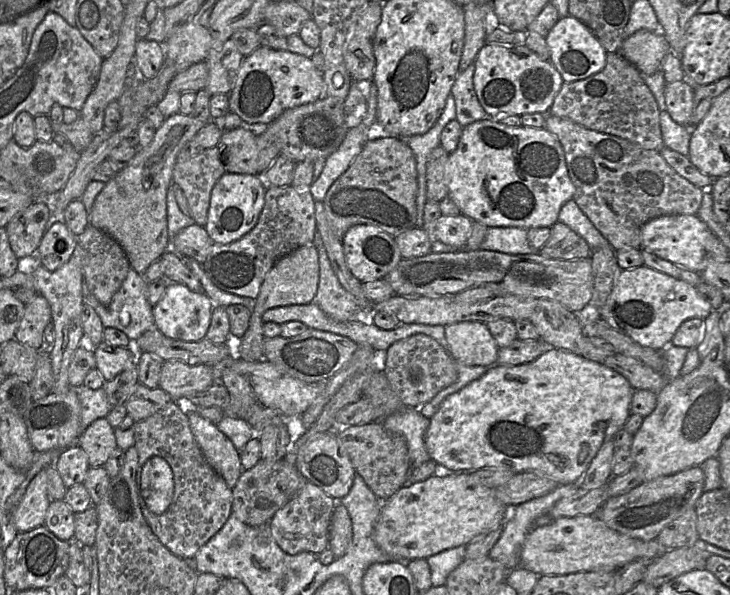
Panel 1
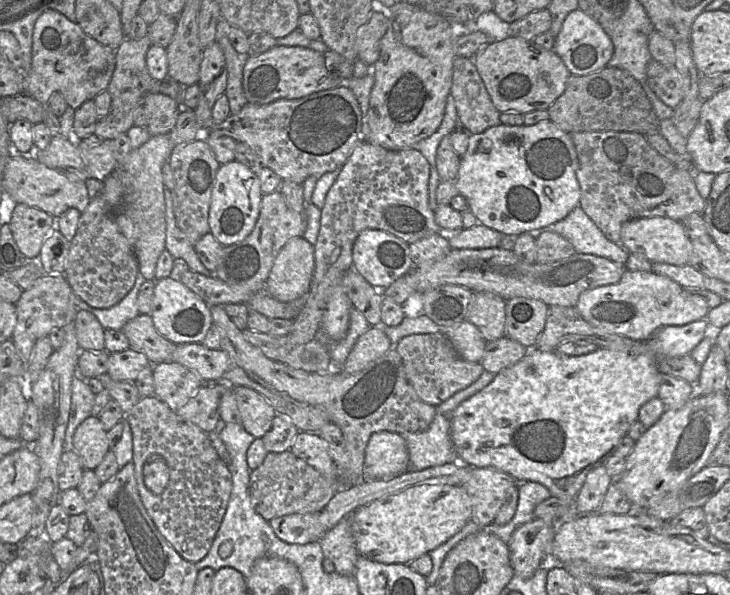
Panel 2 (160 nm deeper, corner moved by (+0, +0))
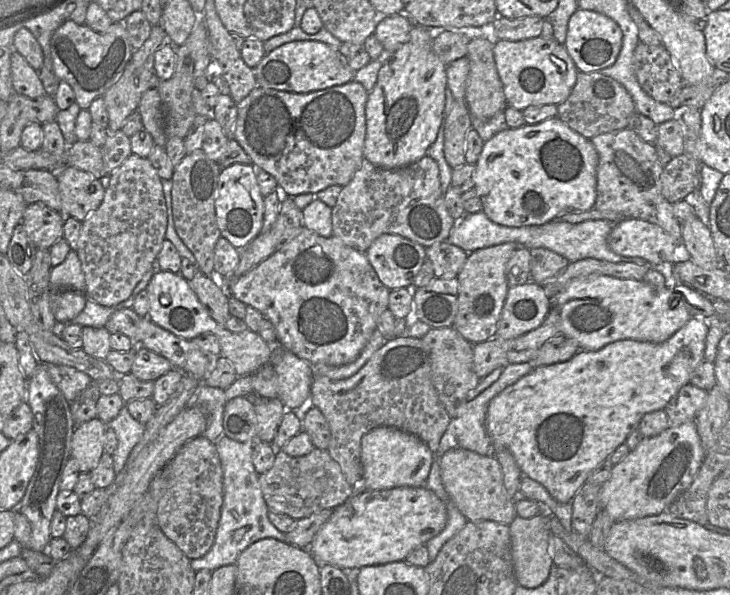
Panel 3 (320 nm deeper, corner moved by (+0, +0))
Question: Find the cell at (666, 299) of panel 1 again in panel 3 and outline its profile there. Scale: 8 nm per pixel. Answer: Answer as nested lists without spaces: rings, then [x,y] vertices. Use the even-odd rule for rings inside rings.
[[[591,274],[571,281],[565,289],[553,295],[553,306],[560,312],[561,334],[575,339],[581,350],[599,350],[609,343],[623,339],[661,343],[692,318],[681,294],[673,293],[670,286],[655,287],[643,280],[602,274]]]

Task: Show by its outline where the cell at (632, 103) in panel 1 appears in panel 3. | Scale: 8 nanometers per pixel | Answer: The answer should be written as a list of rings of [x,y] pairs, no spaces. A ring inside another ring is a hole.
[[[581,71],[577,73],[576,83],[570,95],[557,105],[557,108],[557,117],[588,139],[627,128],[631,116],[636,112],[631,95],[621,83],[600,72]]]

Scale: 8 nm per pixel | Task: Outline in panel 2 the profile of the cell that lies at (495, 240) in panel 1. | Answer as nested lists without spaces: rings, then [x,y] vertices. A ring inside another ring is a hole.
[[[478,223],[469,229],[462,229],[456,235],[450,237],[449,244],[453,249],[482,249],[498,247],[504,234]]]

